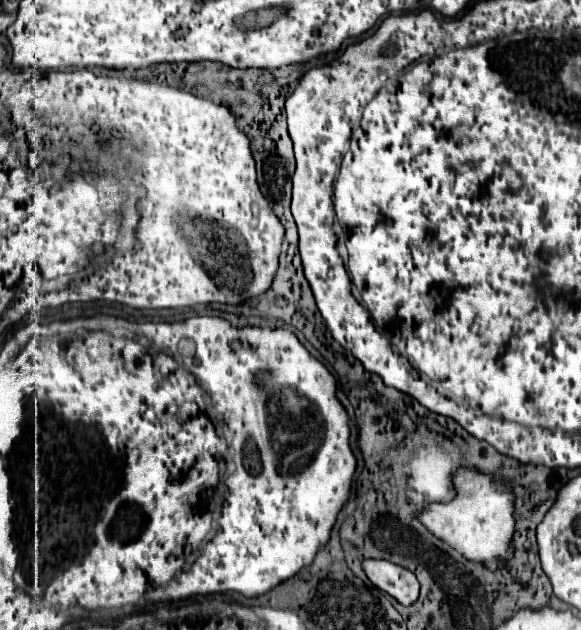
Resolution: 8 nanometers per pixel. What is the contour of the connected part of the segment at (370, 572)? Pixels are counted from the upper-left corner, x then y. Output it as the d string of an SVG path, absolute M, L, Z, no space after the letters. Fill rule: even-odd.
M364 559L362 569L372 585L394 597L402 605L412 605L419 597L420 584L408 569L402 569L390 561Z

